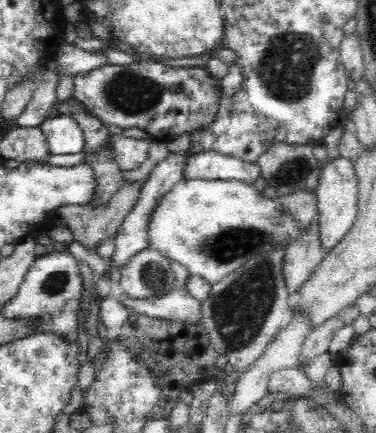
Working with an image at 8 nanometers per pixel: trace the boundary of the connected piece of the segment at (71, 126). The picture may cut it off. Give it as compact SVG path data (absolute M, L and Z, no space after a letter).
M52 113L39 127L48 141L51 154L78 154L84 151L84 131L72 117Z

